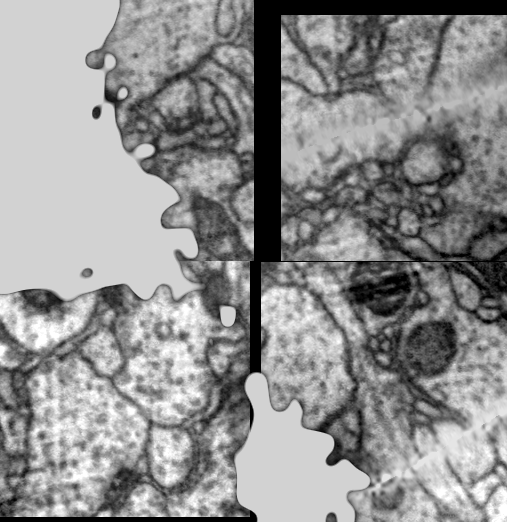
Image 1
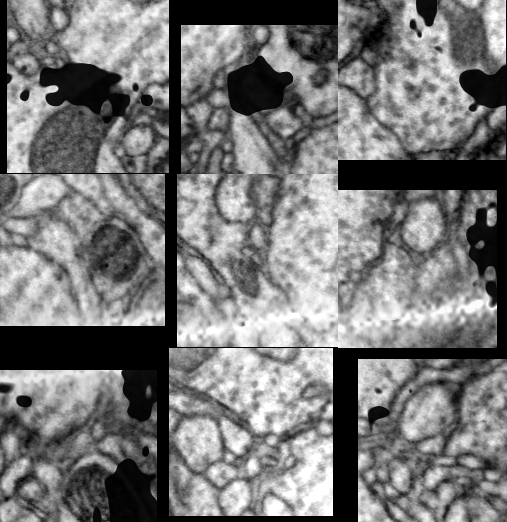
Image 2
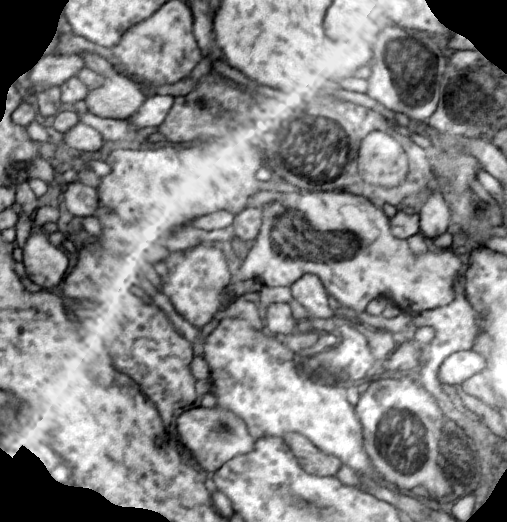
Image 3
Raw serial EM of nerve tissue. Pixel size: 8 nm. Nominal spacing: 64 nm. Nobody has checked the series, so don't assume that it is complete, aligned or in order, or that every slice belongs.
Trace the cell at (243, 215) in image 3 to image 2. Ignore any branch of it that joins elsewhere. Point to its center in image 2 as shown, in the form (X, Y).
(205, 276)

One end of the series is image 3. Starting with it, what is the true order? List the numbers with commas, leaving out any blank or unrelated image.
3, 1, 2

